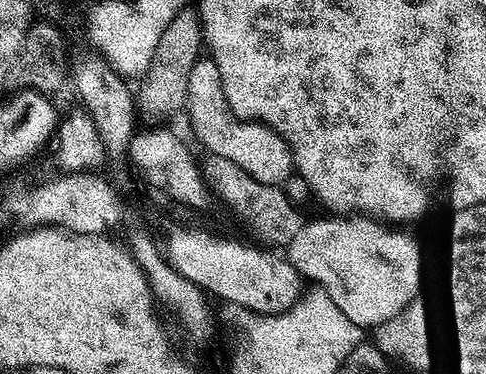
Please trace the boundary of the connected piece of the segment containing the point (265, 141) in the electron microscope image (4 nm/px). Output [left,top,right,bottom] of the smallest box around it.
[185,56,293,187]

